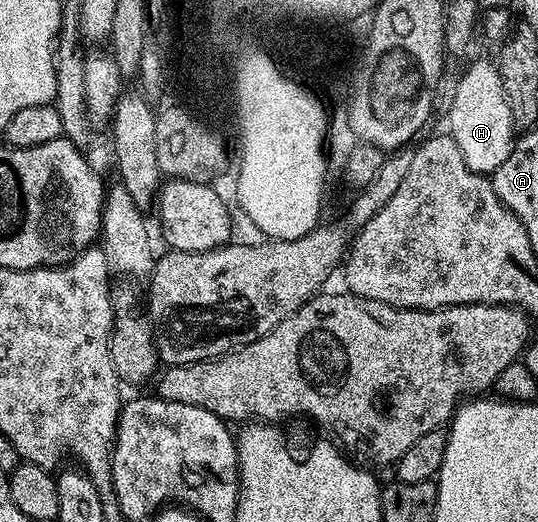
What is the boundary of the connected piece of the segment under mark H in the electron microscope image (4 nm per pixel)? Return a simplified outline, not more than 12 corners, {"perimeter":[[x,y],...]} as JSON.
{"perimeter":[[494,60],[455,85],[449,135],[474,173],[513,148],[513,122]]}

